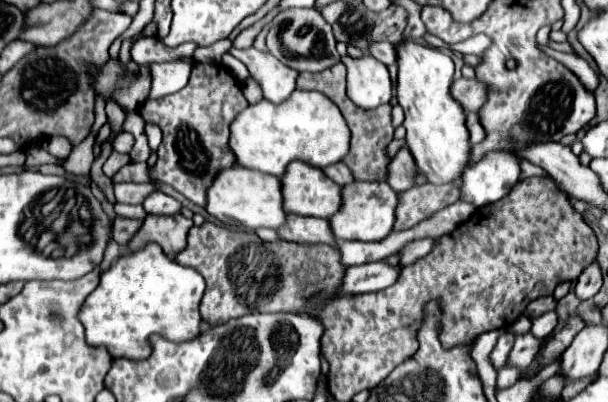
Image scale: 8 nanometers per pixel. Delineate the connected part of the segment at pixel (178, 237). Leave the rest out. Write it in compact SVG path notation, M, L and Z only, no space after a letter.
M180 212L174 216L150 214L146 216L144 224L132 238L130 250L136 250L146 242L158 242L166 256L174 256L178 250L184 250L190 228L192 228L192 220L184 218Z

